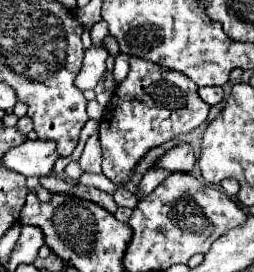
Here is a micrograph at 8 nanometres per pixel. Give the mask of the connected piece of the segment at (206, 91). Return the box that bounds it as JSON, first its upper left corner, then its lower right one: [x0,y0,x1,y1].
[199,86,223,106]

